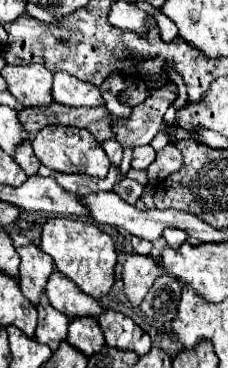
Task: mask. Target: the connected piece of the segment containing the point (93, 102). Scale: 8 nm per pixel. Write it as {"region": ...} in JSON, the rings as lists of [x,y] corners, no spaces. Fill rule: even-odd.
{"region":[[[68,73],[54,75],[52,87],[54,101],[68,107],[100,107],[104,99],[96,85],[88,85],[84,81],[76,81],[76,77],[68,77]]]}

